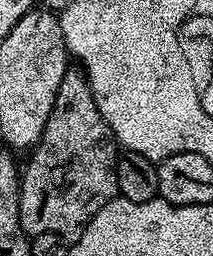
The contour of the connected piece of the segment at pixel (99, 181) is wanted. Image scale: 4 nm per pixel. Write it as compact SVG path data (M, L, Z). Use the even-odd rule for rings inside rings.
M68 68L65 76L61 76L61 84L57 92L57 100L53 100L53 112L49 112L49 120L43 129L43 135L40 136L39 142L30 151L31 159L24 165L21 170L21 181L19 183L19 199L21 200L21 228L28 234L34 236L36 234L57 234L60 236L78 235L83 227L89 224L91 217L96 214L106 202L110 202L112 198L119 193L117 188L117 172L115 171L115 159L117 157L117 143L115 137L111 134L109 124L105 124L105 120L101 116L101 112L97 108L97 104L93 100L93 92L87 83L87 75L79 68Z

